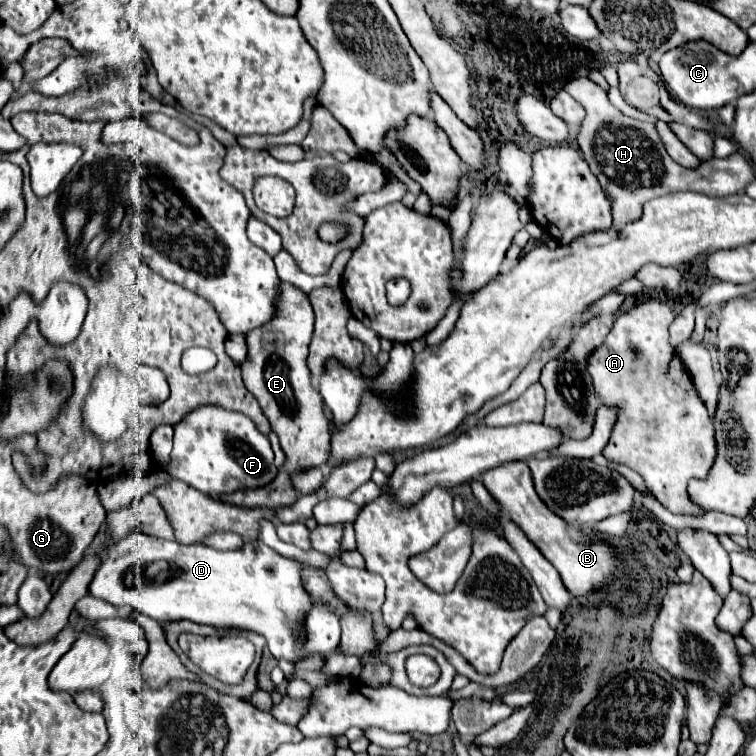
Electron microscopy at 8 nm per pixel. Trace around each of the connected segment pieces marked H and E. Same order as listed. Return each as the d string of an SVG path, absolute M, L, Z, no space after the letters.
M573 78L573 82L565 82L563 86L587 112L581 132L577 136L579 148L589 164L591 172L597 176L601 188L605 190L611 212L613 212L613 228L621 230L629 222L635 222L641 216L643 204L671 194L671 192L697 192L705 196L729 196L743 192L743 188L755 180L755 172L751 172L751 164L743 158L743 154L735 152L726 158L709 158L701 160L701 164L693 170L677 164L663 148L657 138L655 128L649 122L633 120L621 114L607 98L607 92L591 82L589 78Z
M281 284L281 306L277 316L247 334L249 356L241 366L243 382L247 390L259 402L263 414L269 418L273 432L279 436L281 448L287 456L285 466L279 470L277 478L261 488L237 490L221 498L223 504L235 504L245 508L283 508L295 502L295 490L291 488L289 474L295 470L305 470L321 466L329 460L329 420L325 418L323 396L315 390L307 366L309 342L311 342L315 322L313 308L309 306L309 296L295 286Z

